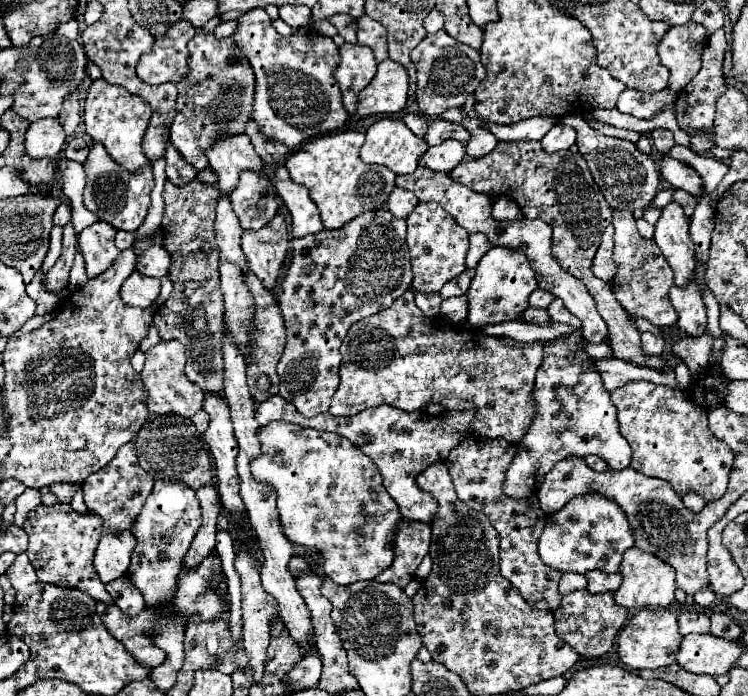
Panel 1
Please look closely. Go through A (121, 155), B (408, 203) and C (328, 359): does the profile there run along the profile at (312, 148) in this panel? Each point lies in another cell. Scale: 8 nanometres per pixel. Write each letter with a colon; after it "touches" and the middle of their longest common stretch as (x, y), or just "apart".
A: apart
B: touches (387, 197)
C: touches (353, 218)

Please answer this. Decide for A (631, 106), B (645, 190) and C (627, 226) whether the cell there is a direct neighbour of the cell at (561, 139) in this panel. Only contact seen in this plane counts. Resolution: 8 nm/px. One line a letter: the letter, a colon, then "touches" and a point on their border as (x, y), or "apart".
A: apart
B: touches (571, 127)
C: apart

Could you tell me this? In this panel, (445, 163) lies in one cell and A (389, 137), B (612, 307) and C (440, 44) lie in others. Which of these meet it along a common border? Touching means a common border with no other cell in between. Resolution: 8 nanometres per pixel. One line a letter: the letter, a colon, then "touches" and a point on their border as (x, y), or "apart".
A: touches (421, 155)
B: touches (457, 164)
C: apart

